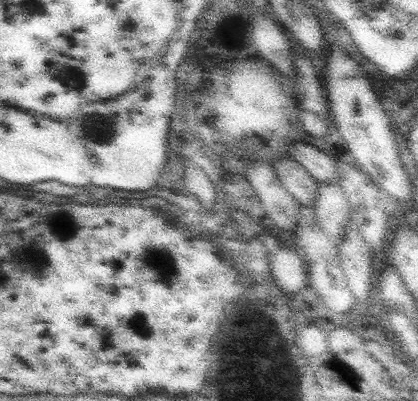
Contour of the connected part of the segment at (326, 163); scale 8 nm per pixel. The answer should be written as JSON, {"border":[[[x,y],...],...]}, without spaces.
{"border":[[[294,143],[288,151],[294,161],[298,161],[318,183],[338,183],[338,171],[336,171],[336,159],[322,153],[314,145],[306,143]]]}

